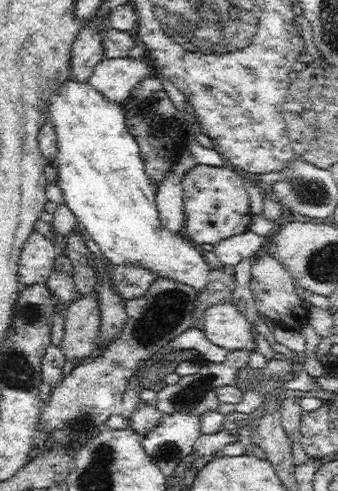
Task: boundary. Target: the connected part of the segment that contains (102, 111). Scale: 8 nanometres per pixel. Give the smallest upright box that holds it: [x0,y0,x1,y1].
[48,80,211,292]

